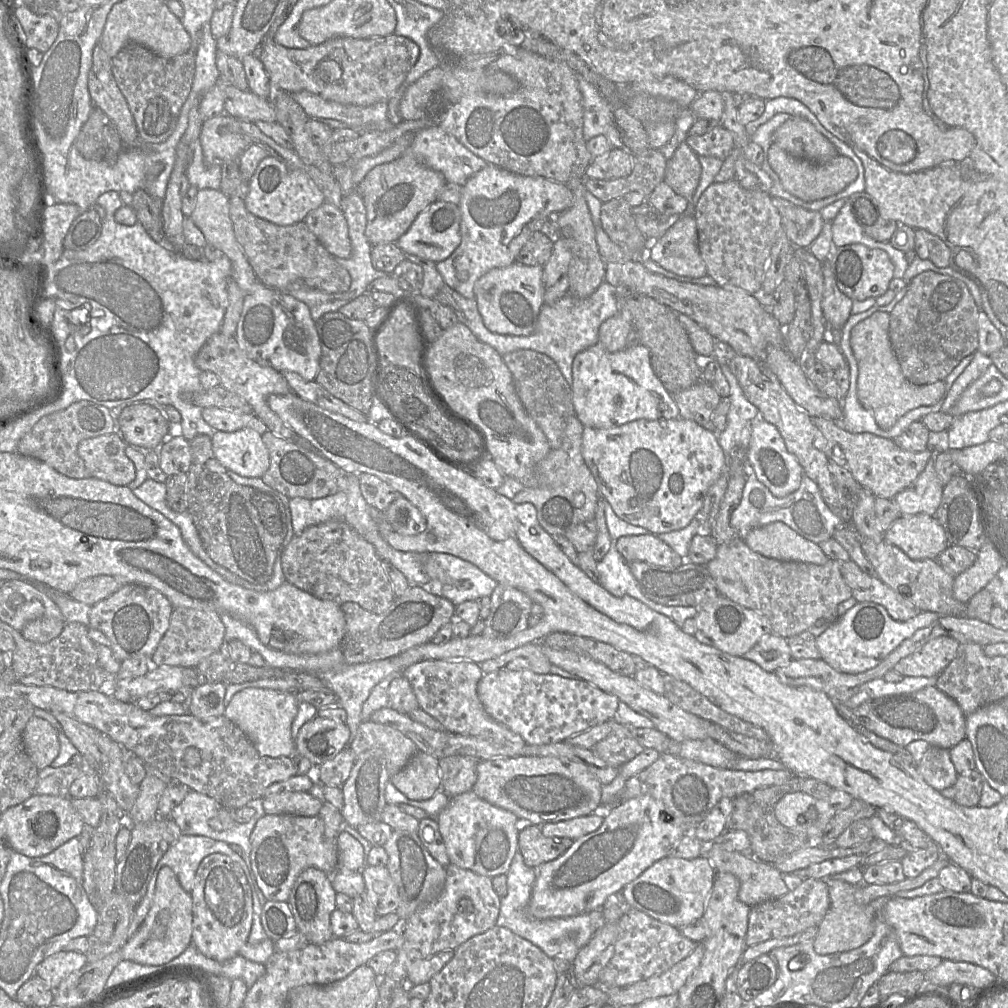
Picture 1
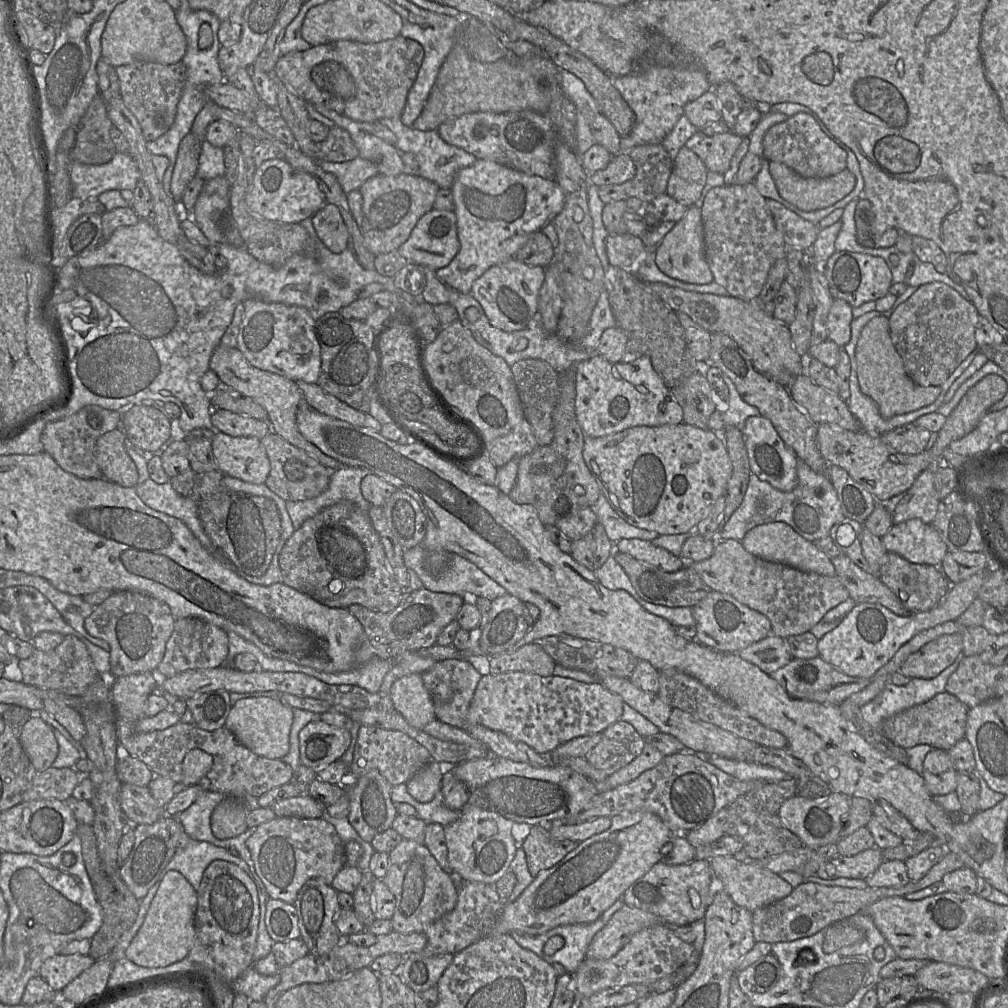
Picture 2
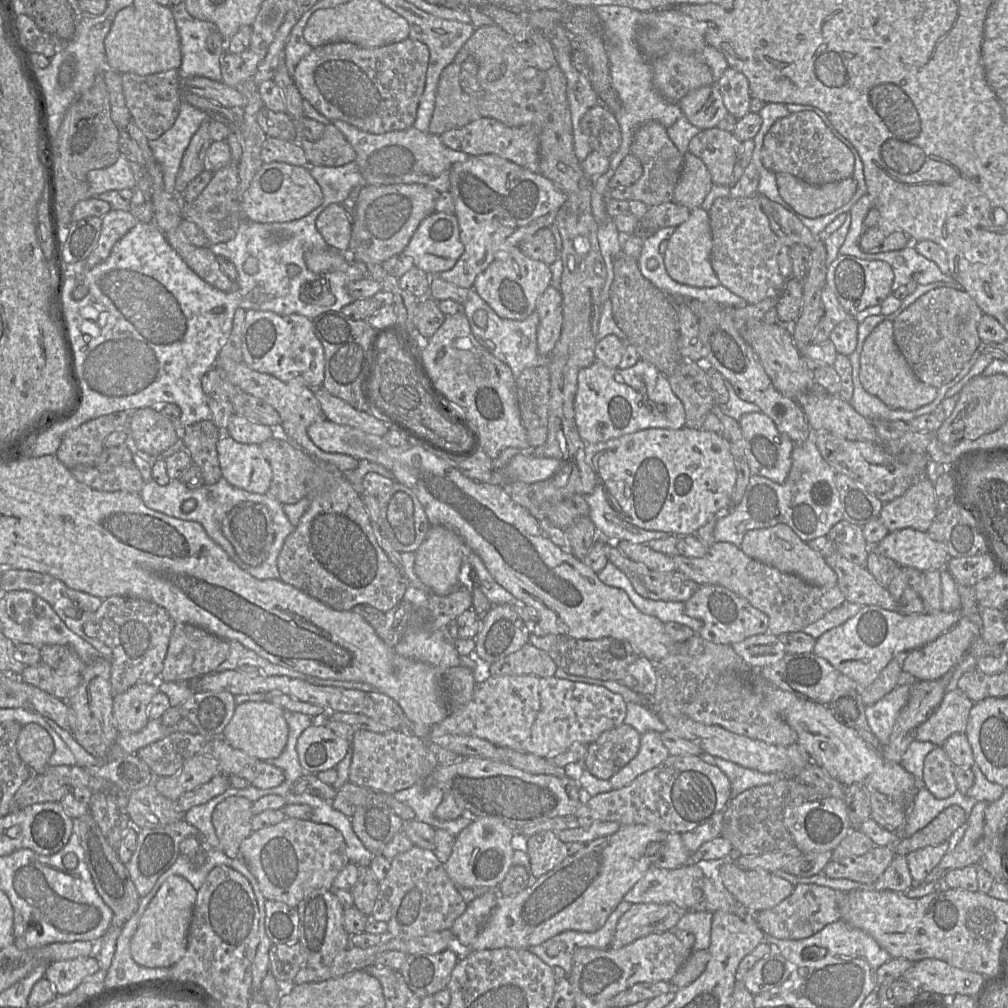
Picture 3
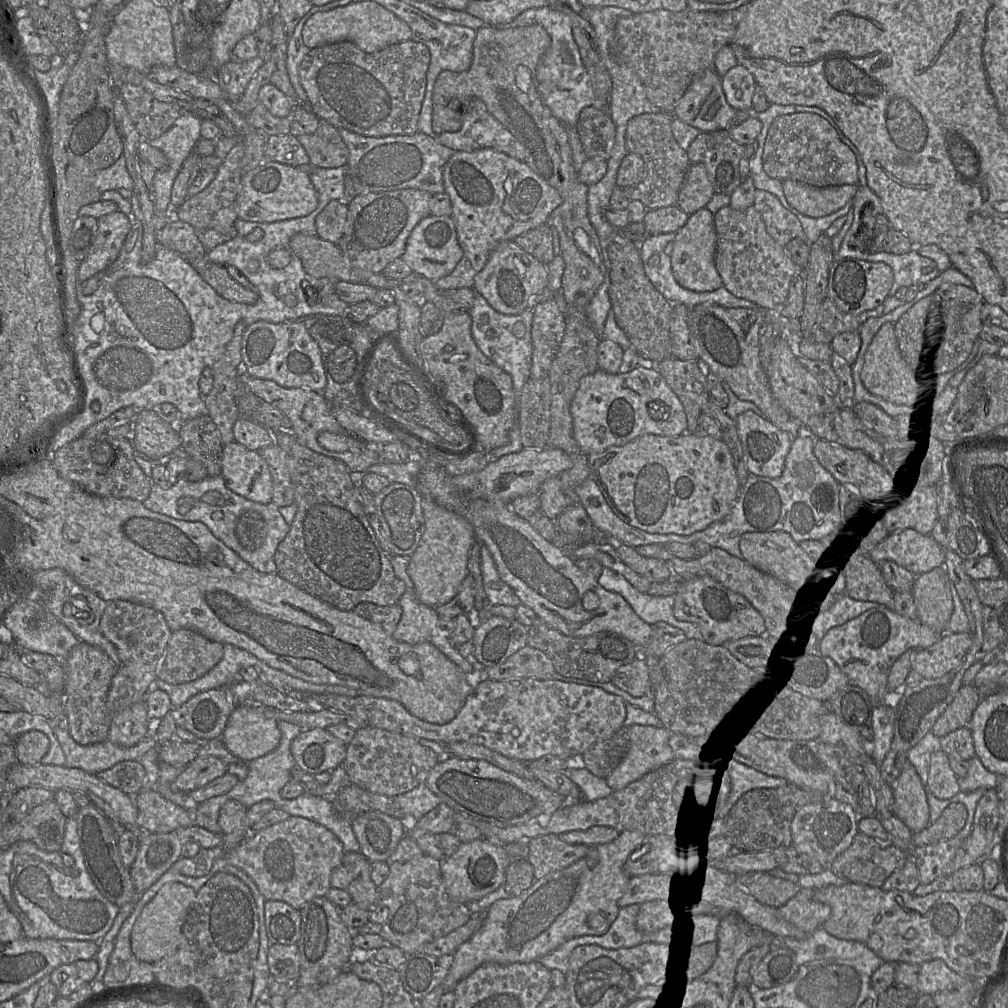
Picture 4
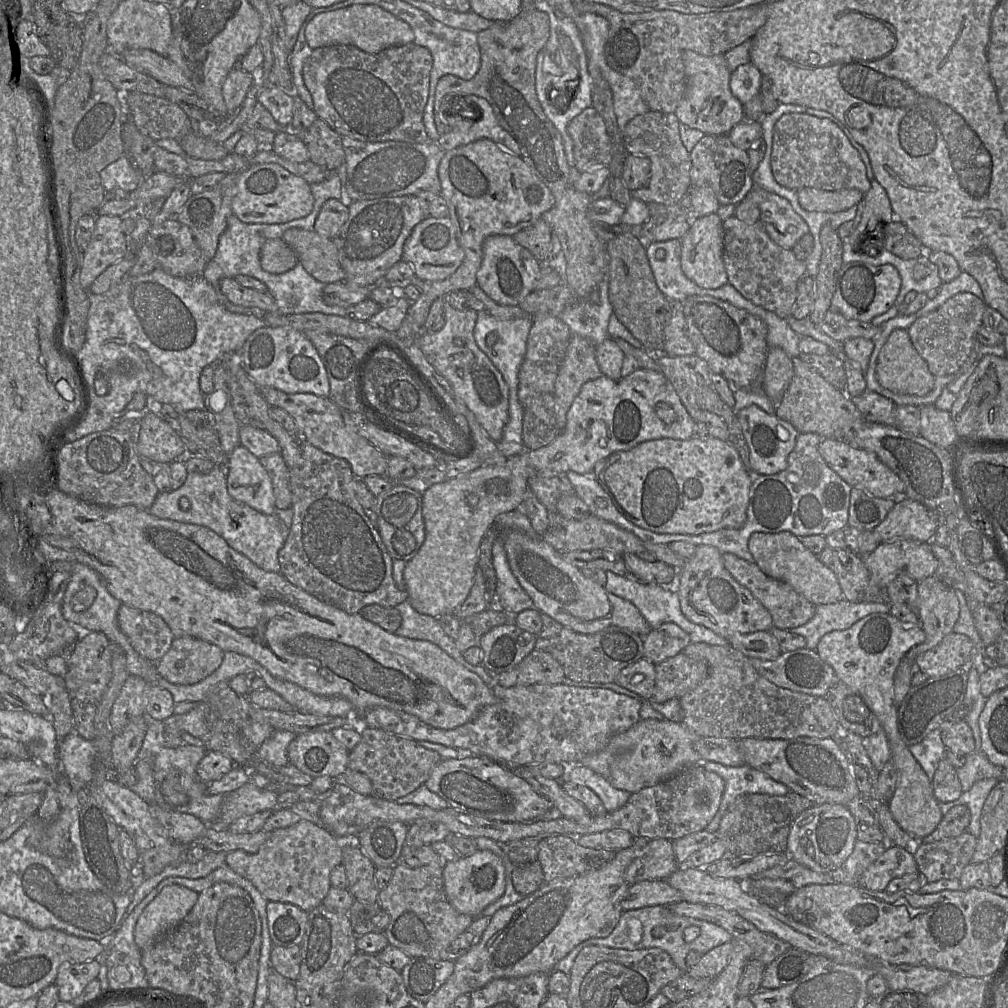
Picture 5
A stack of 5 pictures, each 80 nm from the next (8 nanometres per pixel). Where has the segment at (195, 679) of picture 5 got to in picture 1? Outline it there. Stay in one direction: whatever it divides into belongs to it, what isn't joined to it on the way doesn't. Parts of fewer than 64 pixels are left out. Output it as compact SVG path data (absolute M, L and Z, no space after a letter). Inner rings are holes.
M175 608L168 630L151 656L150 663L153 667L196 667L202 660L218 651L224 637L225 627L218 613L192 608Z

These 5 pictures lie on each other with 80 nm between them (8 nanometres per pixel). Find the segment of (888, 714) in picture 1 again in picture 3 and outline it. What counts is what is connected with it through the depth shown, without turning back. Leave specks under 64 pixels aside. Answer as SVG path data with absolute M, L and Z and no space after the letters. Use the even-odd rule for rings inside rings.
M960 689L947 692L935 712L916 730L915 740L932 742L942 747L944 742L954 733L965 733L970 710L974 702Z

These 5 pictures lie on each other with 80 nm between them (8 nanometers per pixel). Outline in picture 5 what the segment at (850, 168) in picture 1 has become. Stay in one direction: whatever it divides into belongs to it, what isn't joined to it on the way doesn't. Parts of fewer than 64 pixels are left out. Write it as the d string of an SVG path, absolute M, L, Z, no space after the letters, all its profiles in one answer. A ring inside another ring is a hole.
M810 187L797 190L801 207L810 212L839 212L857 205L863 193L857 189L825 191Z

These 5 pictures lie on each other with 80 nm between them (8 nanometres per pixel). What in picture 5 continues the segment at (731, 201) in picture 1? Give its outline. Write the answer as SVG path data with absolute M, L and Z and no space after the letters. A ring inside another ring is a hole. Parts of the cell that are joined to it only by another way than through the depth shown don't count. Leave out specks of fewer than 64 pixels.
M730 216L723 220L722 225L723 262L728 283L753 304L787 320L797 299L798 281L807 273L805 261L799 260L791 250L775 244L761 221L749 225L736 216Z

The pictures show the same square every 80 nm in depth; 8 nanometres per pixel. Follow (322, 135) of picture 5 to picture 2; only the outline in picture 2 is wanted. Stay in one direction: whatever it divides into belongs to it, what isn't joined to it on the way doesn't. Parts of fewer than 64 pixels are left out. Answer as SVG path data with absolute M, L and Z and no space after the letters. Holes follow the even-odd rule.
M337 126L329 129L327 138L316 143L317 161L341 163L359 156L359 150L346 130Z

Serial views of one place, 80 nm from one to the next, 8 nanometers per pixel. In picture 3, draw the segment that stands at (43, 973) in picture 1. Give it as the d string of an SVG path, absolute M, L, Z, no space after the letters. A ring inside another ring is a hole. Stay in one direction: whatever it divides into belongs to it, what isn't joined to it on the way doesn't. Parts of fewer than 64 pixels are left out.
M91 955L53 962L47 966L44 977L53 985L56 994L67 995L99 969L97 958Z

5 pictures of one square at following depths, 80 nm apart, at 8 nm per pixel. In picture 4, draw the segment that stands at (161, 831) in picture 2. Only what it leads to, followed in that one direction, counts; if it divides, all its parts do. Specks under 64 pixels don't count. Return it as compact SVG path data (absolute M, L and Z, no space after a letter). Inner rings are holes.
M197 825L177 828L169 833L144 833L139 839L139 849L135 861L129 868L133 884L142 894L148 890L169 868L181 858L182 848L189 842L198 843L202 848L222 846L221 834L214 834Z

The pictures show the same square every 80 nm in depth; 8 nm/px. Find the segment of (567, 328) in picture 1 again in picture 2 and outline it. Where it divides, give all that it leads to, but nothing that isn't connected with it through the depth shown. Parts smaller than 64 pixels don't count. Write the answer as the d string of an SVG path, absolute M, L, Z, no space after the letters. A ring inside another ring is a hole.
M607 287L601 292L593 309L589 331L579 343L570 343L562 339L558 333L547 333L543 327L542 317L538 312L535 313L524 329L508 332L492 326L485 314L480 313L480 317L476 322L470 322L467 319L465 311L469 307L483 309L471 294L459 293L455 299L450 298L449 303L457 310L459 320L464 327L471 331L473 338L491 353L503 358L510 367L517 361L533 358L547 362L560 374L574 371L578 362L590 358L596 352L596 347L604 330L618 326L610 304Z

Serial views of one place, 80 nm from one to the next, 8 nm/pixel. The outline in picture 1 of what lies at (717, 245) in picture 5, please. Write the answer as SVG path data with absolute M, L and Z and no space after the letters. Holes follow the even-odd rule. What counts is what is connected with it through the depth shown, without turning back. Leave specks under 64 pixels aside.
M681 215L677 222L661 237L655 239L651 244L649 244L650 241L651 240L648 240L647 242L647 246L649 247L650 251L650 258L664 269L679 276L686 276L691 278L700 278L707 275L707 267L700 255L698 247L698 231L694 215Z

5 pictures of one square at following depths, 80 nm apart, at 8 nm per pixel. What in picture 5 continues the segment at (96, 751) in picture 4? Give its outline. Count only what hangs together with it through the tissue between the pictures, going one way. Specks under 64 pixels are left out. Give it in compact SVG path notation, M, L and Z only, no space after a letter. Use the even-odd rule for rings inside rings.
M72 732L60 746L59 762L62 774L68 779L71 791L85 788L92 780L93 743Z

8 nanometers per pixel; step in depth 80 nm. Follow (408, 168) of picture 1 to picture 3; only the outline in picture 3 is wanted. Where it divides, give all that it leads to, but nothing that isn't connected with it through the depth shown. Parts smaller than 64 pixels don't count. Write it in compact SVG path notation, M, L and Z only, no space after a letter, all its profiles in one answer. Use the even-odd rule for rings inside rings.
M422 184L365 185L360 189L351 212L351 237L348 254L351 261L382 264L401 254L419 223L435 212L440 192Z

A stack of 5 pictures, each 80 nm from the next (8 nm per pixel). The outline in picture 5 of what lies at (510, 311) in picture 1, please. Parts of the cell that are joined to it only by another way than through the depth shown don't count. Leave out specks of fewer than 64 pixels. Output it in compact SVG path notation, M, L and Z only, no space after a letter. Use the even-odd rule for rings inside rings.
M492 235L482 246L482 263L476 274L479 286L499 305L519 306L539 280L542 264L525 248L517 244L512 236Z

